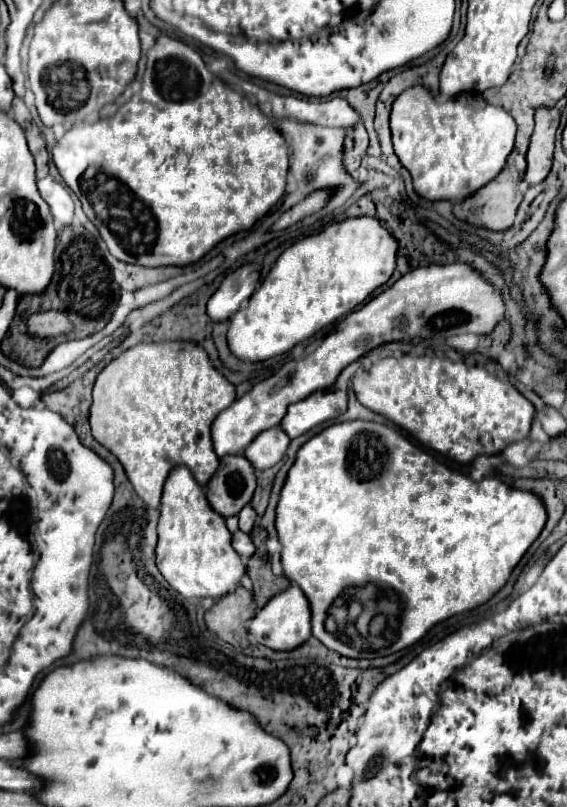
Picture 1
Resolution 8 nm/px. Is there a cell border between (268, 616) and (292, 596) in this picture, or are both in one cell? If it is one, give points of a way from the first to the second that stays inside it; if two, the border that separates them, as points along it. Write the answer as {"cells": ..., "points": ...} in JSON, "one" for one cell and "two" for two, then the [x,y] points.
{"cells":"one","points":[[279,603]]}

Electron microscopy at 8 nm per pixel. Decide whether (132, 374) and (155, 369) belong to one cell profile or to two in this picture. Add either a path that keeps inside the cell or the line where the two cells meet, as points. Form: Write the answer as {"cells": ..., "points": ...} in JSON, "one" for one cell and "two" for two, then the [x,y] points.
{"cells":"one","points":[[156,368]]}

